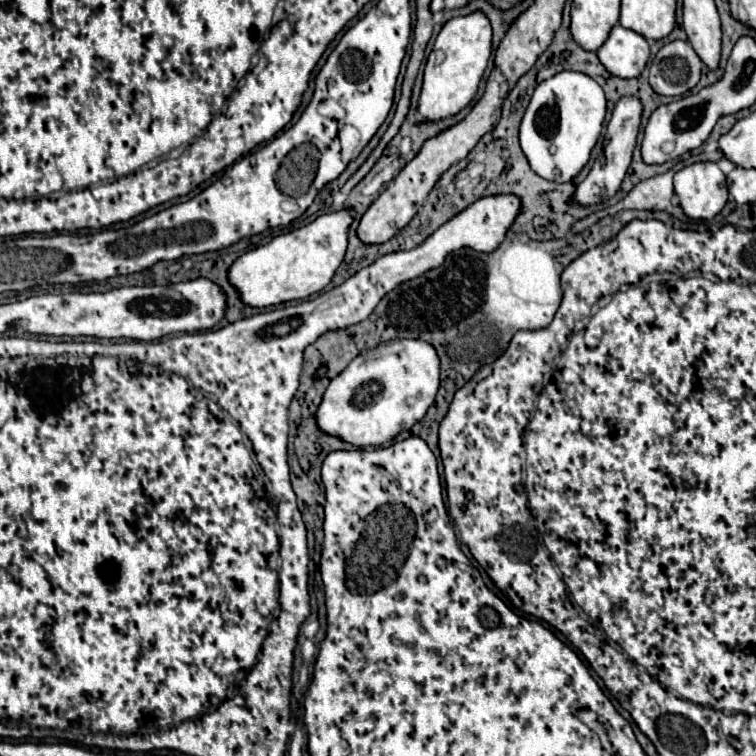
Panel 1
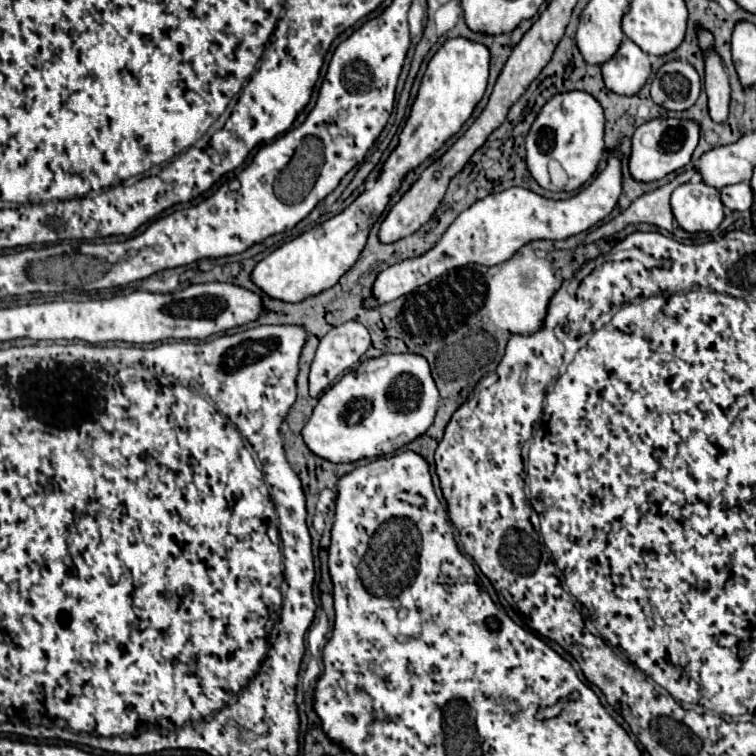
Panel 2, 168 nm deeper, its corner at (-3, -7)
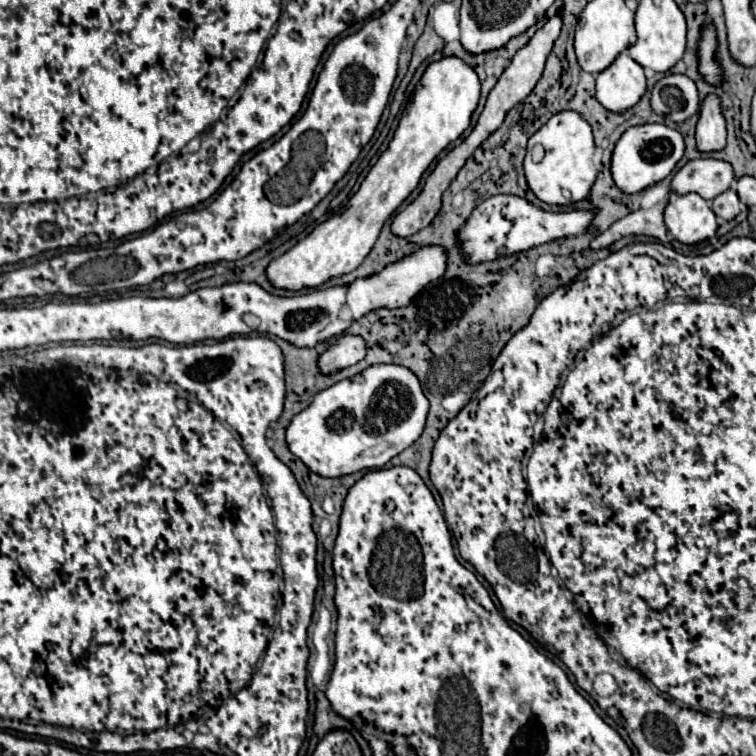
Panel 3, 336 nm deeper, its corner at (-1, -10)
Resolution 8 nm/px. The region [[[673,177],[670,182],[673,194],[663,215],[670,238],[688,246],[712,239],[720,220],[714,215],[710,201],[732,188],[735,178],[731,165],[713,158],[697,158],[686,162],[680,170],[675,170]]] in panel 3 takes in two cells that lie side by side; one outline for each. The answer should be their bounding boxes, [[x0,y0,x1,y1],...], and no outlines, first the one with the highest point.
[[670,158,735,202],[663,193,720,246]]

